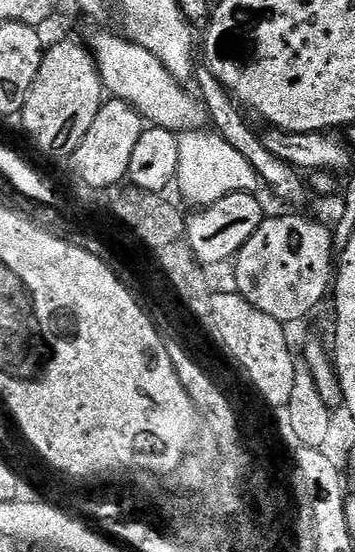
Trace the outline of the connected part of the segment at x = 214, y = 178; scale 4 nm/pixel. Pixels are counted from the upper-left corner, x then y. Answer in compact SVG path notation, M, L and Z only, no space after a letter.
M190 131L179 136L179 167L177 168L177 180L175 189L178 189L193 207L204 207L219 203L232 193L258 192L259 178L252 169L251 163L235 151L214 131Z

